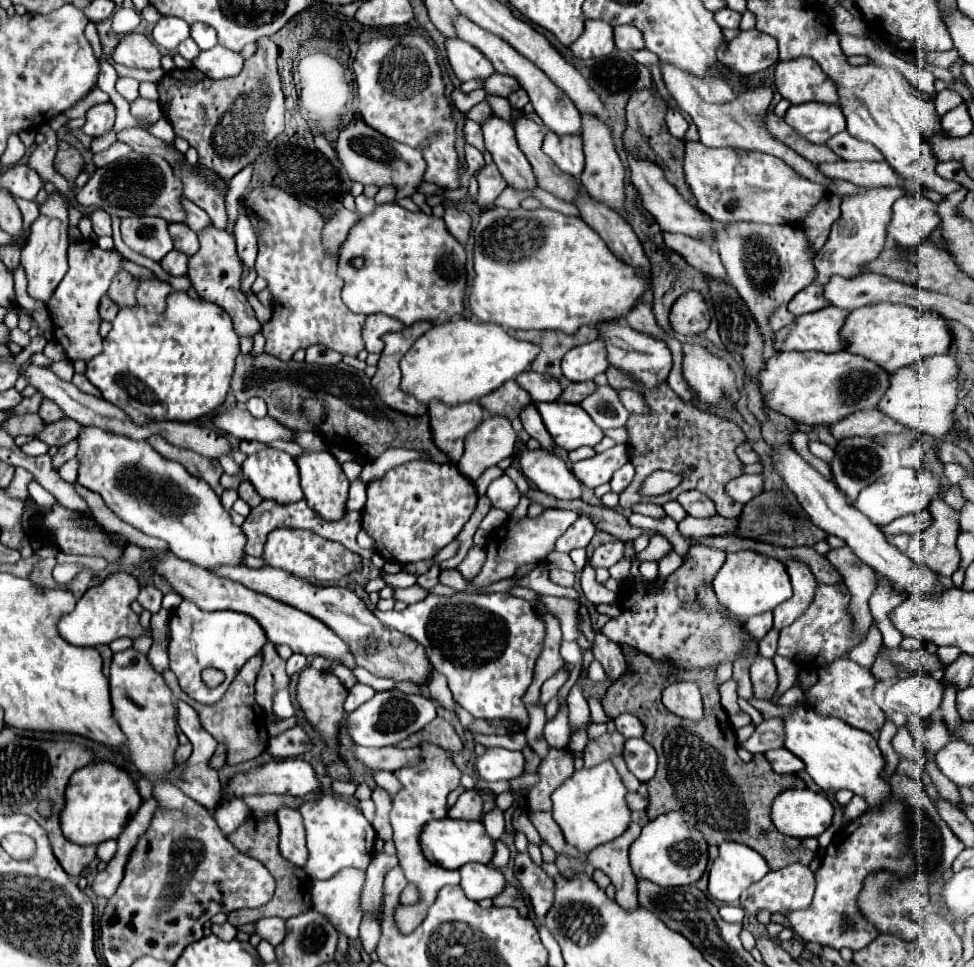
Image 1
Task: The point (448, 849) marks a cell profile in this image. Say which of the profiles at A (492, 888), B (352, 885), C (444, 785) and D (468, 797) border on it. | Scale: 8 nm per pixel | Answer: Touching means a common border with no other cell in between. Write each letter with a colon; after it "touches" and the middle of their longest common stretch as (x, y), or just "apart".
A: touches (474, 862)
B: apart
C: touches (422, 851)
D: touches (463, 819)

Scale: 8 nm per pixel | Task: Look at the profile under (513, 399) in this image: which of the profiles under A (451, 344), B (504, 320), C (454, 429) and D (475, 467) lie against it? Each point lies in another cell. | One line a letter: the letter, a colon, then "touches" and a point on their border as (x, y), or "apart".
A: touches (495, 388)
B: apart
C: touches (481, 407)
D: touches (499, 415)

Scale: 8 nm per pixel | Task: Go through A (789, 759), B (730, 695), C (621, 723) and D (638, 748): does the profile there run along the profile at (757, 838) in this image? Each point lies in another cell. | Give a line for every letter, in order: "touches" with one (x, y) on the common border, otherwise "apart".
A: touches (781, 773)
B: touches (720, 702)
C: touches (637, 717)
D: touches (656, 756)

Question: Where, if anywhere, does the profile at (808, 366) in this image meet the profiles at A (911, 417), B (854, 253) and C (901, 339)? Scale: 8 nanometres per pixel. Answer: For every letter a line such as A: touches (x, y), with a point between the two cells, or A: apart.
A: touches (884, 391)
B: apart
C: touches (868, 360)

